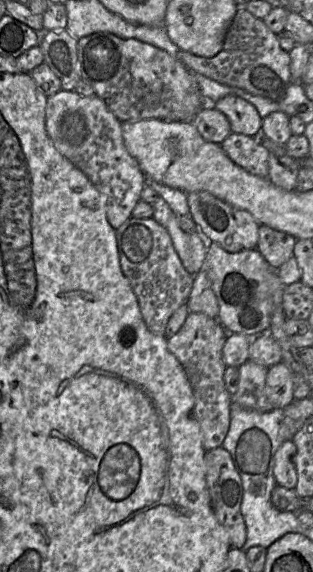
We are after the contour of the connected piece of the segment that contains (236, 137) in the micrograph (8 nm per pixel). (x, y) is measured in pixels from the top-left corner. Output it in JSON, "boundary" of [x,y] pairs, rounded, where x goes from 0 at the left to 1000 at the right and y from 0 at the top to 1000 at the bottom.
{"boundary":[[[738,233],[703,253],[754,288],[799,304],[859,308],[863,266],[827,240]]]}

